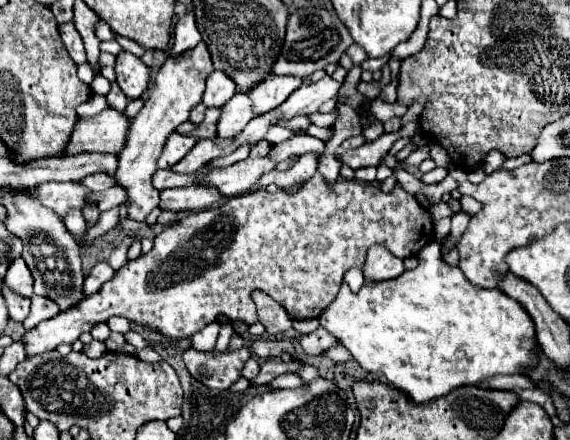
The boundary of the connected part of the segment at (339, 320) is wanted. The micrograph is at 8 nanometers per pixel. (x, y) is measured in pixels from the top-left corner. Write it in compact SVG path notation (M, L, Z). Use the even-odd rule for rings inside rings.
M433 241L429 245L425 245L419 253L419 265L417 269L405 271L403 275L399 275L397 279L387 279L381 283L373 283L373 281L365 281L363 287L357 293L351 293L349 285L343 281L341 289L337 293L337 299L325 307L325 311L319 315L319 323L321 327L325 327L333 337L337 337L337 341L347 347L347 351L353 355L353 359L369 373L383 373L387 377L387 383L391 383L393 387L397 387L399 391L407 393L411 397L413 403L425 403L431 401L435 397L443 397L447 395L451 389L457 389L461 385L475 385L481 379L493 377L493 375L513 375L513 373L525 373L529 367L533 367L533 363L537 363L535 357L535 347L537 347L537 339L535 339L535 327L531 317L525 313L525 309L511 297L507 297L503 291L499 289L479 289L467 283L465 275L461 273L459 267L449 267L447 263L443 263L441 259L441 247Z

